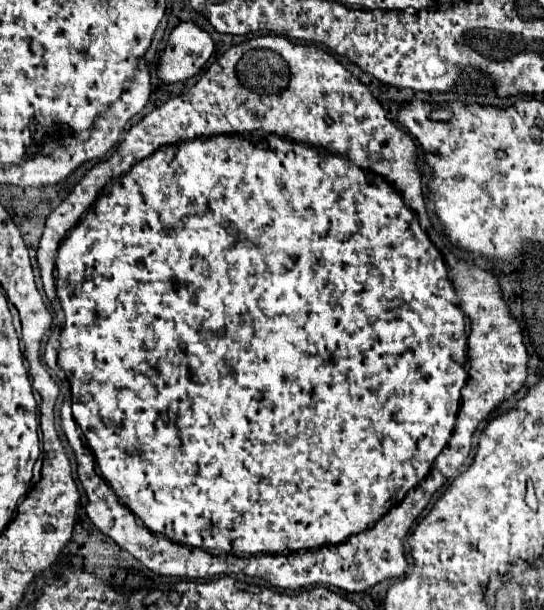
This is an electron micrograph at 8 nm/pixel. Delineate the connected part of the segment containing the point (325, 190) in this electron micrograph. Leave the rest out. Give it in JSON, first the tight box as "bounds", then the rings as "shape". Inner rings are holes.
{"bounds":[37,35,527,593],"shape":[[[261,35],[261,37],[253,37],[253,39],[249,39],[249,41],[245,41],[245,43],[241,43],[241,45],[235,45],[235,47],[231,47],[231,49],[229,49],[229,51],[225,51],[225,53],[223,53],[223,55],[221,55],[221,57],[219,57],[219,59],[217,59],[217,61],[215,61],[215,63],[213,63],[213,65],[209,65],[209,69],[207,69],[207,71],[205,71],[205,73],[203,73],[203,75],[201,75],[201,79],[199,79],[199,81],[197,81],[197,83],[195,83],[195,85],[193,85],[193,89],[191,89],[191,91],[189,91],[189,93],[187,93],[187,97],[181,97],[181,105],[183,105],[183,101],[185,101],[185,99],[187,99],[187,135],[195,135],[195,137],[197,137],[197,139],[193,139],[193,141],[179,141],[179,143],[173,143],[173,145],[167,145],[167,147],[163,147],[163,149],[159,149],[159,151],[155,151],[155,155],[149,155],[149,157],[147,157],[147,159],[143,159],[143,161],[139,161],[139,163],[135,163],[135,167],[131,167],[131,171],[129,171],[129,173],[127,173],[127,175],[121,175],[121,177],[119,177],[119,179],[117,179],[117,181],[115,181],[115,183],[113,183],[113,185],[109,185],[109,187],[107,187],[107,189],[105,189],[105,191],[103,191],[103,187],[105,187],[105,185],[107,185],[107,183],[109,183],[109,181],[111,181],[111,179],[115,179],[115,175],[111,175],[111,163],[103,163],[103,161],[101,161],[101,163],[97,163],[97,165],[95,165],[95,167],[93,167],[93,169],[91,169],[91,171],[89,171],[89,173],[87,173],[87,175],[85,175],[85,177],[83,177],[83,179],[81,179],[81,181],[79,181],[79,183],[77,183],[77,185],[75,185],[75,189],[73,189],[73,191],[71,191],[71,195],[69,195],[69,197],[67,197],[67,199],[65,199],[65,201],[63,201],[63,203],[61,203],[61,205],[59,205],[59,207],[57,207],[57,209],[53,209],[53,211],[51,211],[51,215],[49,215],[49,217],[47,217],[47,223],[45,223],[45,231],[43,231],[43,237],[41,237],[41,243],[39,243],[39,249],[37,249],[37,263],[39,263],[39,269],[41,269],[41,281],[43,281],[43,289],[45,289],[45,293],[47,293],[47,299],[49,299],[49,301],[59,301],[59,299],[61,299],[61,307],[63,307],[63,311],[65,311],[65,325],[63,325],[63,331],[61,331],[61,337],[59,337],[59,343],[61,343],[61,351],[59,351],[59,365],[61,365],[61,369],[63,369],[63,371],[65,371],[65,373],[67,373],[67,379],[69,379],[69,383],[71,383],[71,395],[73,395],[73,397],[71,397],[71,401],[73,401],[73,403],[71,403],[71,407],[73,407],[73,415],[71,415],[71,411],[61,411],[61,425],[63,425],[63,431],[65,431],[65,435],[67,435],[67,439],[69,439],[69,445],[71,445],[71,447],[73,447],[73,451],[75,451],[75,457],[77,457],[77,473],[79,473],[79,479],[81,479],[81,483],[83,483],[83,489],[85,489],[85,491],[87,491],[87,497],[89,497],[89,505],[87,505],[87,515],[89,515],[89,519],[91,519],[91,521],[93,521],[93,525],[95,525],[95,527],[97,527],[97,529],[99,529],[99,531],[103,531],[103,533],[105,533],[105,535],[109,535],[109,537],[111,537],[111,539],[113,539],[113,541],[115,541],[115,543],[117,543],[117,545],[119,545],[119,547],[121,547],[121,549],[125,549],[125,551],[127,551],[127,553],[131,553],[131,555],[133,555],[133,557],[135,557],[135,559],[139,559],[139,561],[141,561],[141,563],[143,563],[143,565],[145,565],[145,567],[149,567],[149,569],[151,569],[151,571],[153,571],[153,573],[159,573],[159,575],[165,575],[165,577],[189,577],[189,579],[213,579],[213,577],[219,577],[219,575],[229,575],[229,573],[245,573],[245,575],[251,575],[251,577],[263,577],[263,579],[267,579],[267,581],[269,581],[269,583],[271,583],[271,585],[275,585],[275,587],[281,587],[281,589],[299,589],[299,587],[309,587],[309,585],[333,585],[333,587],[341,587],[341,589],[345,589],[345,591],[351,591],[351,593],[355,593],[355,591],[365,591],[365,589],[369,589],[369,587],[373,587],[373,585],[377,585],[377,583],[379,583],[379,581],[385,581],[385,579],[403,579],[403,575],[405,575],[405,573],[407,573],[407,567],[409,567],[409,563],[407,563],[407,553],[405,553],[405,541],[407,541],[407,535],[409,535],[409,531],[411,531],[411,527],[413,527],[413,523],[415,523],[415,521],[417,521],[417,517],[419,517],[419,515],[421,515],[421,511],[423,511],[423,509],[425,509],[425,507],[427,507],[427,505],[429,505],[429,501],[431,501],[431,497],[433,497],[433,495],[435,495],[435,493],[437,493],[437,491],[439,491],[439,489],[441,489],[441,487],[443,487],[443,485],[445,485],[445,483],[449,483],[449,481],[451,481],[451,479],[453,479],[453,477],[456,477],[456,476],[457,476],[457,475],[459,475],[459,473],[461,473],[461,471],[463,471],[463,470],[465,470],[465,469],[466,469],[466,468],[467,468],[467,467],[468,467],[468,466],[469,466],[469,465],[470,465],[470,464],[471,464],[471,463],[472,463],[472,461],[473,461],[473,459],[474,459],[474,457],[475,457],[475,456],[473,456],[473,455],[471,455],[471,451],[472,451],[472,449],[473,449],[473,448],[474,448],[474,447],[475,447],[475,446],[476,446],[476,447],[478,447],[478,448],[477,448],[477,450],[478,450],[478,449],[479,449],[479,439],[478,439],[478,437],[477,437],[477,436],[476,436],[476,433],[475,433],[475,432],[476,432],[476,431],[477,431],[477,430],[478,430],[478,429],[484,429],[484,428],[485,428],[485,427],[487,427],[487,425],[489,425],[489,423],[491,423],[491,420],[493,420],[493,419],[494,419],[494,418],[495,418],[495,416],[496,416],[496,415],[497,415],[497,413],[498,413],[498,412],[497,412],[497,410],[498,410],[498,409],[499,409],[499,407],[501,407],[501,405],[503,405],[503,401],[509,401],[509,399],[511,399],[511,397],[513,397],[513,395],[515,395],[515,393],[517,393],[517,391],[519,391],[519,389],[521,389],[521,387],[523,387],[523,385],[525,385],[525,379],[527,379],[527,349],[525,349],[525,345],[523,345],[523,335],[521,335],[521,327],[519,327],[519,325],[517,325],[517,321],[515,321],[515,319],[513,319],[513,315],[511,315],[511,313],[509,313],[509,309],[507,309],[507,305],[505,305],[505,301],[503,301],[503,299],[501,299],[501,289],[499,289],[499,283],[497,283],[497,279],[495,279],[495,277],[493,277],[493,275],[491,275],[491,273],[489,273],[489,271],[483,271],[483,269],[479,269],[479,267],[473,267],[473,265],[467,265],[467,263],[465,263],[465,261],[459,261],[459,259],[455,259],[455,257],[449,257],[449,261],[447,261],[447,263],[449,263],[449,275],[451,275],[451,281],[453,281],[453,287],[455,287],[455,291],[453,291],[453,287],[451,287],[451,281],[449,281],[449,277],[447,277],[447,265],[445,265],[445,261],[443,261],[443,257],[441,257],[441,253],[439,253],[439,249],[437,249],[437,247],[435,247],[435,245],[433,245],[433,243],[431,243],[431,245],[429,245],[429,237],[427,237],[427,233],[425,233],[425,231],[423,231],[423,229],[421,229],[421,225],[419,225],[419,221],[417,221],[417,217],[415,217],[415,215],[413,215],[413,213],[411,213],[411,209],[421,209],[421,205],[425,205],[425,201],[423,201],[423,195],[421,195],[421,173],[419,173],[419,169],[417,169],[417,165],[415,165],[415,157],[417,157],[417,153],[415,153],[415,143],[413,143],[413,139],[411,139],[411,135],[409,135],[409,133],[405,133],[405,131],[401,131],[401,129],[399,129],[399,127],[395,127],[395,125],[393,125],[393,123],[391,123],[391,121],[389,121],[389,119],[387,119],[387,117],[385,117],[385,111],[383,111],[383,107],[381,107],[381,105],[379,105],[379,101],[377,101],[377,99],[375,99],[375,97],[373,97],[373,95],[371,95],[371,91],[369,91],[369,89],[367,89],[367,87],[365,87],[365,85],[363,85],[363,83],[361,83],[361,81],[359,81],[359,79],[355,79],[355,77],[353,77],[353,75],[351,75],[351,73],[349,73],[349,71],[347,71],[347,69],[345,69],[345,67],[343,67],[343,65],[341,65],[341,63],[337,63],[337,59],[335,59],[335,56],[333,56],[333,55],[332,55],[332,54],[331,54],[331,53],[330,53],[330,52],[328,52],[328,51],[326,51],[326,50],[325,50],[325,49],[323,49],[323,48],[321,48],[321,47],[319,47],[319,45],[316,45],[316,44],[301,44],[301,43],[296,43],[296,44],[300,44],[300,45],[295,45],[295,43],[291,43],[291,41],[289,41],[289,39],[287,39],[287,37],[277,37],[277,35]],[[219,133],[251,133],[251,135],[219,135]],[[463,313],[465,313],[465,315],[467,315],[467,317],[469,317],[469,321],[471,321],[471,335],[469,335],[469,339],[467,339],[467,333],[465,333],[465,319],[463,319]],[[467,355],[469,355],[469,381],[467,381],[467,385],[465,385],[465,379],[467,379],[467,371],[465,371],[465,365],[467,365]],[[131,511],[133,511],[133,513],[135,513],[135,515],[137,515],[137,517],[139,517],[139,519],[141,519],[141,521],[143,521],[143,525],[145,525],[145,527],[141,527],[141,525],[139,525],[139,523],[137,523],[137,519],[135,519],[135,515],[131,515]],[[209,551],[219,551],[219,553],[233,553],[233,555],[211,555],[211,553],[209,553]],[[285,551],[295,551],[295,553],[289,553],[289,555],[255,555],[255,553],[285,553]]]}

